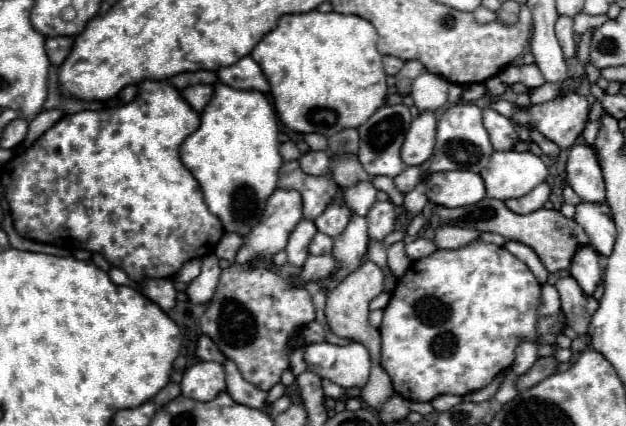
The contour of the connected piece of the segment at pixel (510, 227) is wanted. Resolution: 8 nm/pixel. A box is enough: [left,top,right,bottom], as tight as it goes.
[433,198,589,272]

